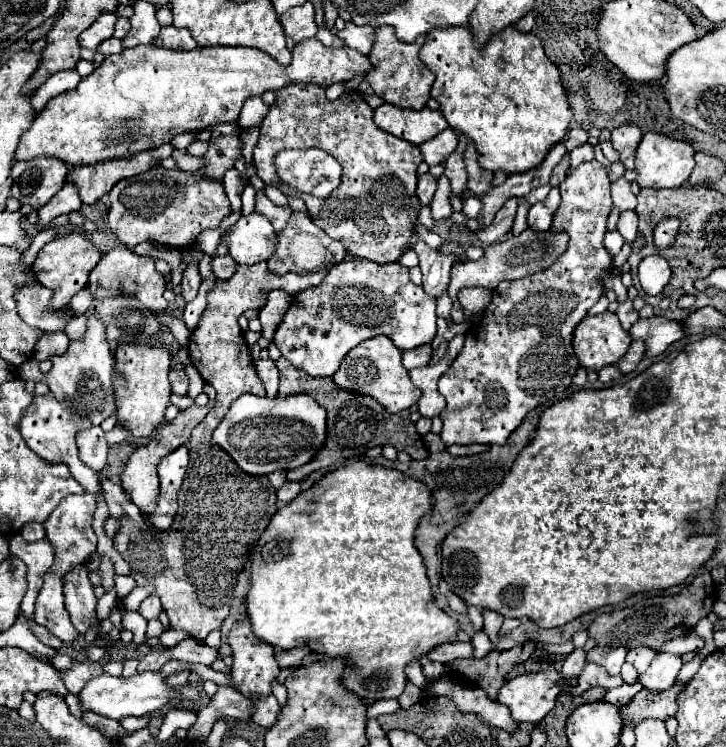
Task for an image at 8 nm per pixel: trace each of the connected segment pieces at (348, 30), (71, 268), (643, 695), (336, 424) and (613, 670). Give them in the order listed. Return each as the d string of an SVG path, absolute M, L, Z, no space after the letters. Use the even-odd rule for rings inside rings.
M349 21L349 23L345 25L345 29L337 31L337 35L345 41L347 47L357 49L357 51L361 51L363 55L369 55L371 45L373 45L373 31L375 31L375 29L369 27L369 25L359 27L359 25L355 25L355 23Z
M65 233L61 237L55 237L49 241L37 255L33 269L37 273L37 279L43 287L51 289L53 295L53 307L65 307L69 305L71 297L79 293L87 285L87 277L91 269L99 263L101 251L95 247L95 243L83 235L83 233Z
M673 685L669 691L663 691L661 695L653 695L649 691L639 691L621 711L623 727L625 725L637 725L641 719L659 719L665 721L675 715L675 699L681 693L683 685Z
M283 357L277 359L277 369L281 375L279 381L279 393L277 397L287 397L287 395L297 395L297 393L307 393L311 395L321 407L327 409L327 437L323 447L315 453L315 457L305 463L303 467L289 469L287 479L289 481L303 481L307 479L313 471L331 467L337 463L343 463L349 457L359 457L367 449L375 445L393 445L397 451L407 451L411 459L425 459L429 453L425 451L421 435L415 431L415 425L409 423L409 411L399 411L395 415L385 413L385 409L371 397L363 397L351 391L343 391L333 385L331 377L311 377L305 375L305 371L297 371L291 367L291 363ZM411 427L411 429L409 429Z
M593 647L587 653L587 661L605 667L609 675L619 675L621 665L625 663L625 653L627 653L625 647L617 647L617 649L611 649L611 647L605 647L605 649L603 647Z

